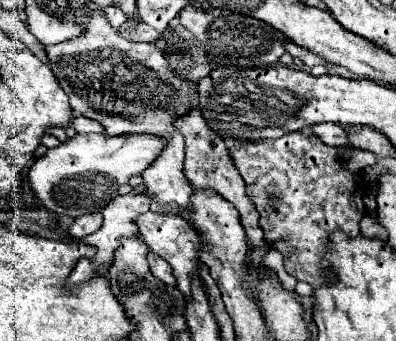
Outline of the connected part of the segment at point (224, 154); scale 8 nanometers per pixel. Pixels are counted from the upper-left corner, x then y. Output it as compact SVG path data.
M192 108L192 112L186 112L184 116L176 118L176 128L182 132L184 136L184 142L186 142L186 162L184 162L184 172L186 172L186 178L190 180L192 188L212 188L216 190L222 198L226 198L228 202L232 202L236 206L236 210L240 212L240 220L242 220L242 226L246 230L246 236L248 236L248 242L252 244L252 260L254 264L262 264L262 258L264 254L268 252L268 248L264 248L262 244L266 244L266 240L262 238L262 228L258 226L258 212L254 208L254 204L250 202L250 198L246 196L246 186L244 186L244 180L242 176L236 172L236 166L228 154L228 148L224 144L224 140L206 124L206 120L202 118L200 110L198 108Z

